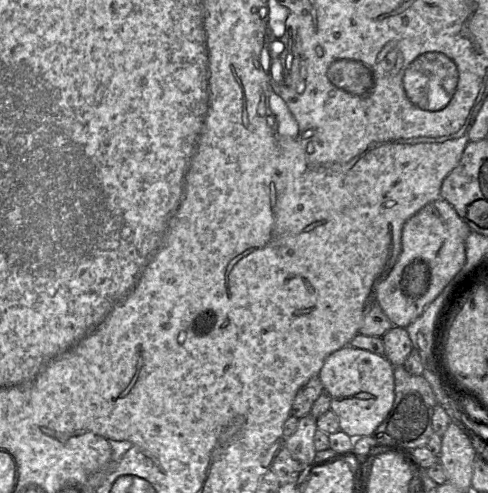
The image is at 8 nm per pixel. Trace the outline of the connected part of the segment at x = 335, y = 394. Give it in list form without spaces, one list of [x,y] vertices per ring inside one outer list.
[[[347,345],[326,358],[318,379],[330,396],[330,410],[337,415],[340,430],[352,439],[371,436],[392,409],[394,366],[385,356]]]

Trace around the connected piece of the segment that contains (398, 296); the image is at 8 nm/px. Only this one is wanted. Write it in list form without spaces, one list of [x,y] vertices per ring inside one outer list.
[[[441,198],[427,204],[405,222],[399,258],[376,289],[376,302],[394,326],[410,325],[463,268],[465,241],[470,233],[471,229],[453,206]]]

